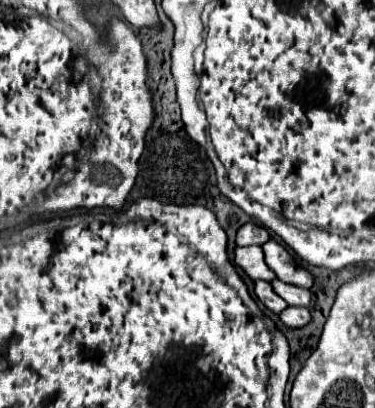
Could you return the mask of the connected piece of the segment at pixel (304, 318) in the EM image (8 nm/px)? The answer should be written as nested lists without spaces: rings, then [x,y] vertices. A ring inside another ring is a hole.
[[[288,307],[278,317],[288,327],[304,327],[304,325],[308,325],[312,321],[312,315],[310,315],[310,311],[306,307]]]

